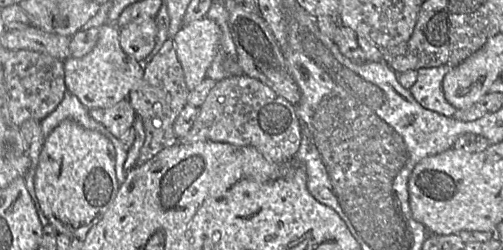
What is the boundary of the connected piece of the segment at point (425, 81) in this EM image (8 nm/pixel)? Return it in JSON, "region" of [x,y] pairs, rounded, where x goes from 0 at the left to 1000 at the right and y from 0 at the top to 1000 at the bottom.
{"region":[[[879,260],[829,280],[829,320],[813,360],[839,428],[887,468],[903,464],[909,436],[889,404],[881,368],[881,316],[901,268],[907,264]]]}

